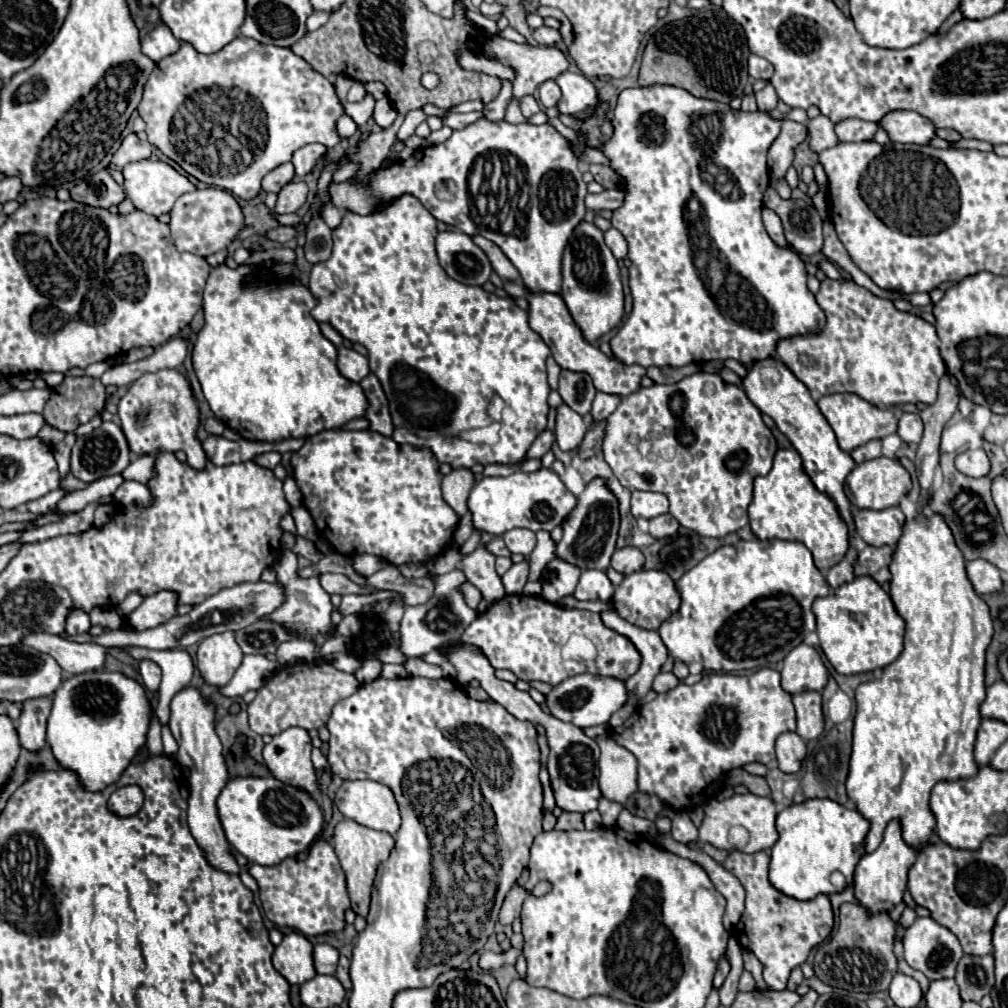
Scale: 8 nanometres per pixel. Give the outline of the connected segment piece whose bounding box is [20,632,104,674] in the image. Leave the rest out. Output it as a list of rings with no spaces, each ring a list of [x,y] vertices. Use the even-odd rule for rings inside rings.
[[[28,632],[22,636],[20,642],[36,648],[38,652],[50,654],[68,674],[82,674],[90,670],[100,670],[104,666],[104,646],[96,642],[70,642],[48,632]]]

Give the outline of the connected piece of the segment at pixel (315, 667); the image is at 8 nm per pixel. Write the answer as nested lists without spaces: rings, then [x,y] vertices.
[[[328,661],[321,664],[301,662],[284,667],[262,688],[258,688],[254,702],[250,702],[250,708],[248,708],[250,728],[256,734],[270,734],[270,736],[280,734],[290,726],[300,726],[306,730],[320,728],[326,724],[334,704],[352,696],[358,690],[358,686],[360,686],[358,682],[354,684],[354,674],[340,672]]]

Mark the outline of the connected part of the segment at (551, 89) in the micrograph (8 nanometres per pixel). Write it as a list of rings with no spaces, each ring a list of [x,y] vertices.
[[[546,80],[542,86],[540,86],[540,102],[544,104],[544,108],[552,108],[556,106],[560,100],[560,88],[554,80]]]

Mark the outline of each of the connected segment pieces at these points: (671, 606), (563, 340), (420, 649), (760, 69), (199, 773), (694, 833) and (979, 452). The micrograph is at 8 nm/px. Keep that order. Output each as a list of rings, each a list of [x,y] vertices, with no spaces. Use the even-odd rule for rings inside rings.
[[[638,570],[624,576],[622,584],[614,592],[614,608],[618,616],[628,620],[634,626],[646,630],[658,630],[660,624],[680,608],[680,596],[676,592],[674,580],[660,570]]]
[[[528,292],[526,298],[528,298],[530,328],[542,336],[542,340],[552,350],[554,360],[560,364],[560,368],[572,370],[572,372],[588,372],[594,380],[596,390],[602,390],[602,392],[628,396],[628,394],[632,394],[640,388],[640,378],[646,374],[646,368],[640,368],[640,364],[632,364],[632,366],[620,364],[618,360],[612,360],[606,354],[602,354],[602,350],[598,346],[588,344],[582,338],[580,328],[574,324],[574,320],[572,320],[572,316],[570,316],[570,312],[568,312],[560,294]]]
[[[454,572],[438,578],[436,594],[428,604],[406,608],[404,618],[400,622],[400,646],[398,646],[398,650],[406,658],[420,658],[444,642],[456,640],[458,636],[462,636],[464,628],[468,628],[468,624],[478,616],[476,610],[466,606],[462,594],[458,592],[458,584],[464,582],[464,576],[460,574],[460,578],[454,578],[452,574]]]
[[[750,56],[748,58],[748,74],[752,76],[752,78],[762,78],[762,80],[770,80],[772,78],[772,72],[774,72],[774,68],[772,68],[772,64],[768,62],[768,60],[764,60],[764,58],[760,58],[760,56]]]
[[[186,686],[172,698],[168,726],[170,726],[172,736],[178,742],[176,760],[180,764],[186,764],[192,772],[190,774],[190,798],[188,798],[190,832],[196,844],[200,844],[204,856],[208,856],[208,864],[212,864],[212,868],[220,868],[222,872],[228,872],[228,874],[238,874],[240,868],[236,864],[234,854],[230,852],[230,844],[224,836],[218,810],[216,810],[216,798],[228,782],[228,772],[226,772],[226,764],[222,758],[222,744],[214,730],[214,718],[216,718],[216,704],[204,698],[198,688]]]
[[[678,812],[674,816],[674,820],[672,820],[672,832],[670,832],[670,836],[676,842],[690,844],[690,842],[698,840],[698,828],[692,824],[692,820],[688,818],[686,812]]]
[[[982,448],[966,450],[966,452],[958,454],[954,464],[962,474],[972,476],[972,478],[980,478],[980,476],[986,476],[990,472],[990,460]]]

